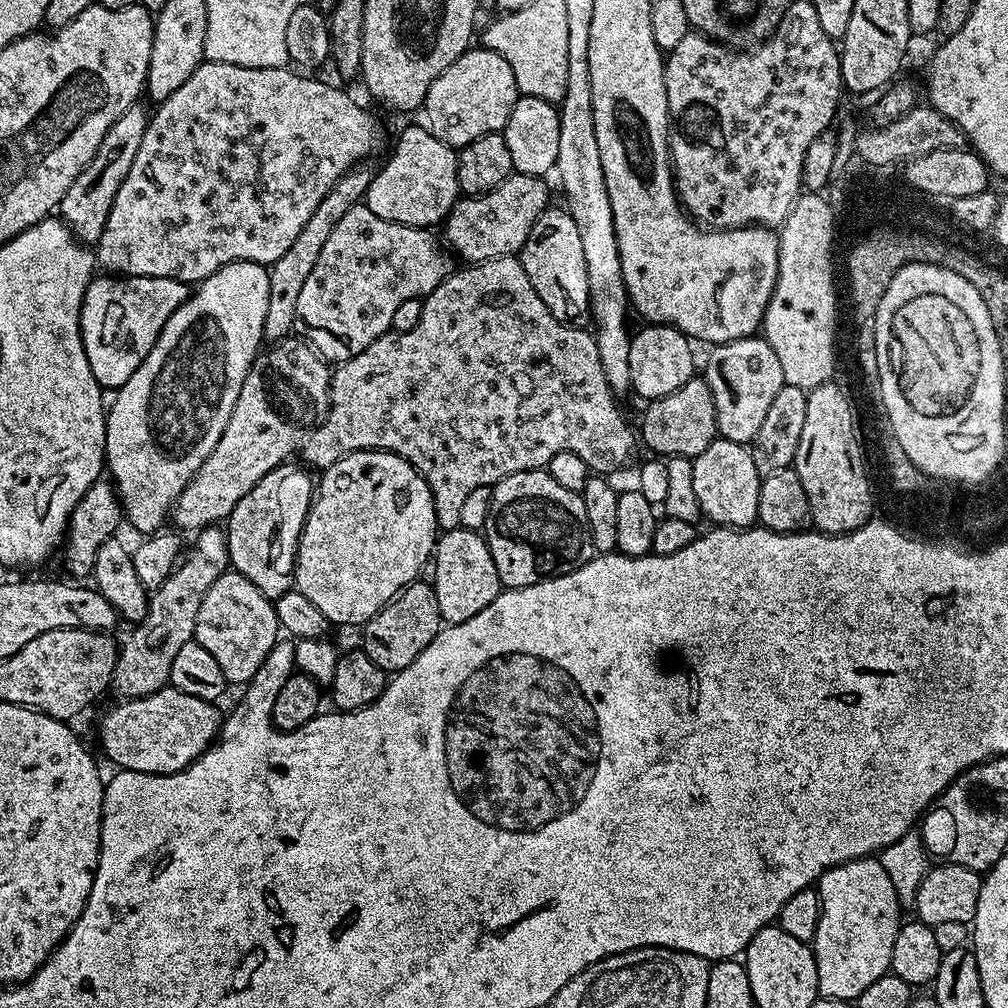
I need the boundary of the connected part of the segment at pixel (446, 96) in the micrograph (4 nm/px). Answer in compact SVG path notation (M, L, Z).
M487 46L476 47L469 47L453 64L446 66L438 78L434 78L422 105L422 113L428 119L428 131L453 150L465 148L474 142L474 138L482 138L482 134L503 133L510 110L514 110L518 99L510 62Z

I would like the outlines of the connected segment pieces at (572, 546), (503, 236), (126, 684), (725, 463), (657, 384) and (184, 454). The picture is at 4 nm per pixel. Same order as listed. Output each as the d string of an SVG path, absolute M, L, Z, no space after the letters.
M545 469L519 471L493 485L490 513L487 514L483 529L500 585L509 591L524 589L538 581L570 573L594 554L581 493L563 489Z
M513 171L494 190L482 196L457 199L448 219L443 221L443 239L464 262L497 260L499 256L516 256L536 227L536 219L549 207L548 188L539 176Z
M213 526L201 529L193 540L195 542L190 552L188 553L187 551L185 553L185 556L177 563L167 580L151 593L147 614L132 628L133 631L129 634L124 644L123 642L121 643L117 651L115 670L112 675L110 688L113 693L116 692L118 694L117 697L119 699L146 697L169 685L168 680L170 669L174 664L174 657L178 654L178 651L182 650L182 646L194 637L198 610L200 610L200 604L202 604L208 588L229 567L230 558L227 537L219 527Z
M717 438L694 458L694 467L694 495L698 498L700 514L705 521L713 520L713 525L741 530L757 523L762 477L754 466L751 451L745 445Z
M653 324L644 326L640 333L635 333L630 342L630 382L632 383L631 391L637 392L644 399L644 402L651 402L662 398L666 394L670 394L674 390L678 390L678 386L682 386L687 380L693 379L695 370L698 368L698 360L692 357L693 341L684 333L679 332L677 328L673 328L666 324Z
M239 260L233 264L222 266L214 274L210 274L205 280L195 285L194 291L185 300L184 304L178 306L174 310L174 314L170 314L166 326L160 331L160 336L154 342L150 354L146 354L146 358L138 366L138 370L134 370L134 374L130 374L130 378L119 388L117 402L114 408L106 413L104 421L106 472L115 481L115 491L123 505L123 519L128 524L129 522L132 523L138 531L144 532L142 534L156 534L165 527L163 526L164 520L166 524L173 504L182 494L182 490L186 490L188 483L196 477L196 471L200 469L202 462L206 462L206 458L210 458L218 438L222 438L222 430L226 430L226 422L230 422L230 414L234 410L234 402L238 402L238 394L242 390L242 382L252 368L252 364L256 361L257 355L262 348L261 337L263 337L264 323L266 322L266 302L270 302L270 278L268 277L268 268L265 265Z

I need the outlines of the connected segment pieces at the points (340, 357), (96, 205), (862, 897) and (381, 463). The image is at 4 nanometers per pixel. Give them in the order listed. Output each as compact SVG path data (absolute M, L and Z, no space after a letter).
M367 203L356 204L330 230L330 238L326 238L326 246L322 246L322 254L302 286L295 331L333 365L362 354L366 346L392 328L394 313L402 302L428 296L449 275L445 249L432 234L378 218Z
M137 102L106 130L106 138L102 138L102 146L90 158L90 162L74 178L70 190L62 198L58 212L65 224L71 228L76 239L88 246L95 246L100 243L102 230L106 226L106 218L114 206L114 198L126 182L126 174L130 174L130 166L134 166L134 157L138 155L138 146L142 146L142 138L146 134L146 126L150 119L149 109L143 108L143 103Z
M864 856L860 860L851 860L845 864L839 864L833 868L824 871L818 881L818 891L820 898L820 917L818 918L817 930L814 939L814 951L816 953L816 965L818 966L818 986L820 987L820 996L830 1000L846 1000L855 1001L858 994L862 994L862 990L866 990L866 986L870 986L870 982L874 982L878 978L882 978L892 966L892 951L894 950L894 938L898 934L902 923L902 905L895 893L894 885L887 877L886 870L880 865L879 859L872 856Z
M351 452L349 456L344 456L330 467L323 469L321 476L324 477L318 480L312 506L308 510L304 528L300 532L300 544L296 547L294 588L304 594L325 615L329 625L357 624L357 626L363 626L370 618L374 618L374 614L378 614L378 610L382 610L382 606L389 604L407 584L413 583L419 577L422 566L433 559L438 529L432 491L428 483L416 473L414 466L410 466L410 462L406 462L392 452Z

